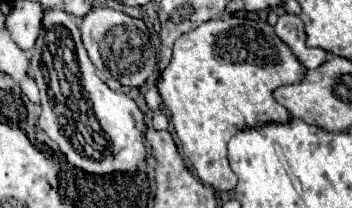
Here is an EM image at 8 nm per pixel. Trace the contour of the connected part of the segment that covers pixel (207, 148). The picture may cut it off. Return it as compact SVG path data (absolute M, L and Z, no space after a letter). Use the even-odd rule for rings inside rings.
M227 16L225 20L209 20L209 22L203 22L201 26L197 26L195 30L187 32L187 34L181 34L173 46L173 60L171 64L165 68L165 72L161 74L161 82L159 82L159 92L163 96L163 102L165 102L165 110L171 112L171 118L173 118L173 126L175 126L175 132L183 144L183 152L185 156L189 158L191 166L195 168L199 180L203 184L209 184L213 186L215 190L219 192L233 192L235 186L237 186L237 176L235 172L231 170L229 166L229 160L227 160L227 142L231 140L231 136L235 136L237 132L245 130L245 128L259 128L259 126L265 126L265 124L273 124L273 122L287 122L291 120L291 114L285 106L281 106L275 98L273 98L273 92L279 88L279 86L285 86L285 84L299 84L305 76L305 66L299 62L297 64L297 58L295 54L291 52L291 48L275 34L273 26L269 26L267 22L261 22L261 20L249 20L249 18L239 18L239 16Z

